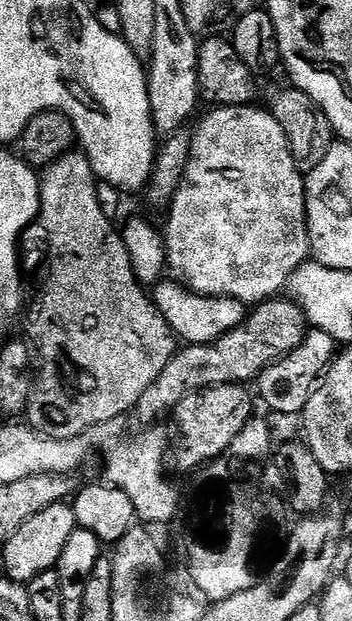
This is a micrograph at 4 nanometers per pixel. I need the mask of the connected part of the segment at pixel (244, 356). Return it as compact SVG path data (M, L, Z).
M278 296L254 305L242 326L215 340L211 346L185 346L178 349L167 368L163 368L159 380L151 384L147 392L143 392L139 414L149 421L146 423L153 424L160 414L168 415L176 410L179 400L183 400L183 396L194 394L196 390L256 383L258 376L272 362L279 361L295 348L299 348L310 329L303 308L289 301L288 297Z

